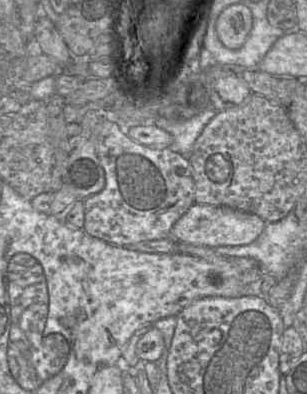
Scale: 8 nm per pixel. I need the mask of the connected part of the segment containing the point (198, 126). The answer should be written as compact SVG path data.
M209 107L200 114L183 121L157 118L154 125L171 134L173 138L171 149L188 156L196 139L217 112L213 107Z

